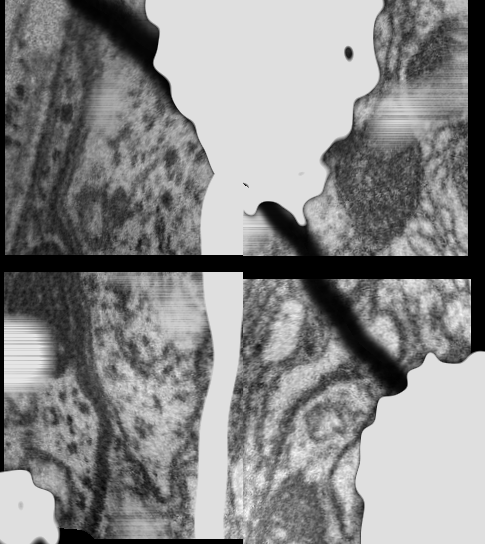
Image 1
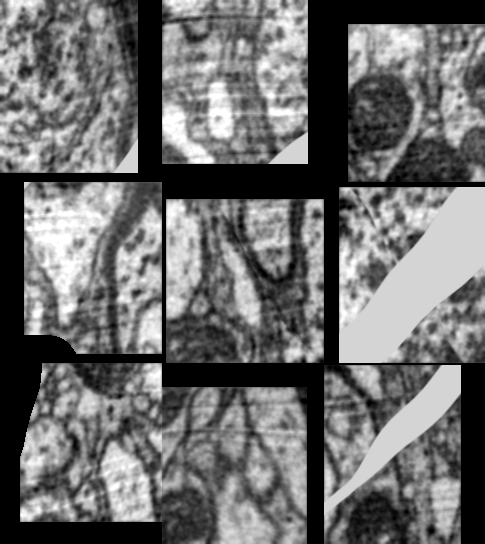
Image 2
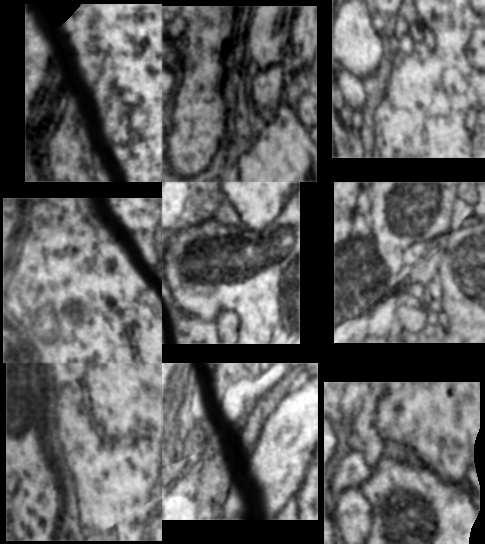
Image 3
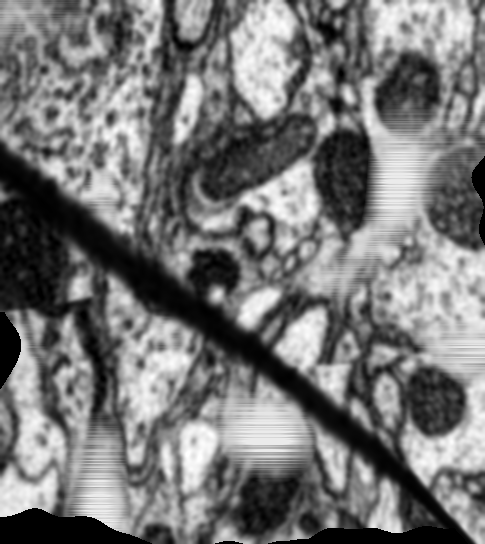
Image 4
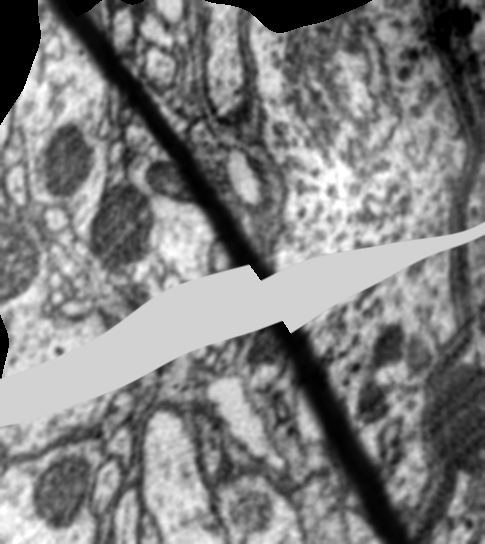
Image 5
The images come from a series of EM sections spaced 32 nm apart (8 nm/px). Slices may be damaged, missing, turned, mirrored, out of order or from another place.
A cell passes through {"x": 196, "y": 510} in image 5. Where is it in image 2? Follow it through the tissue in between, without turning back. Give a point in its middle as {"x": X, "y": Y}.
{"x": 129, "y": 504}

